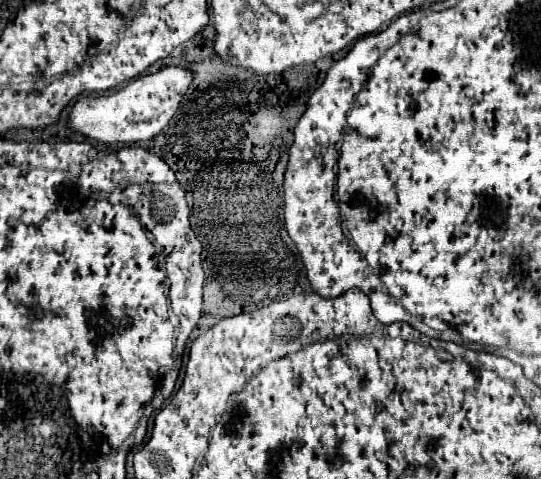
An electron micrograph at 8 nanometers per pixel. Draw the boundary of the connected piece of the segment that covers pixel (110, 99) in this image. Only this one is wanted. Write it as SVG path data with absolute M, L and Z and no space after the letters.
M164 67L150 75L140 75L138 79L130 81L126 87L118 89L112 95L98 95L98 97L82 97L70 115L70 127L80 131L82 135L106 143L110 147L146 141L158 135L172 115L178 109L182 95L188 91L194 75L190 67Z

